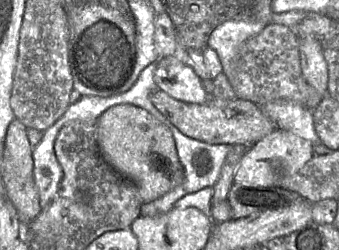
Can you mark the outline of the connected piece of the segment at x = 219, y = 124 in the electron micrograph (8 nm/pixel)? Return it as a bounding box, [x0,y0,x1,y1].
[150,89,279,146]

